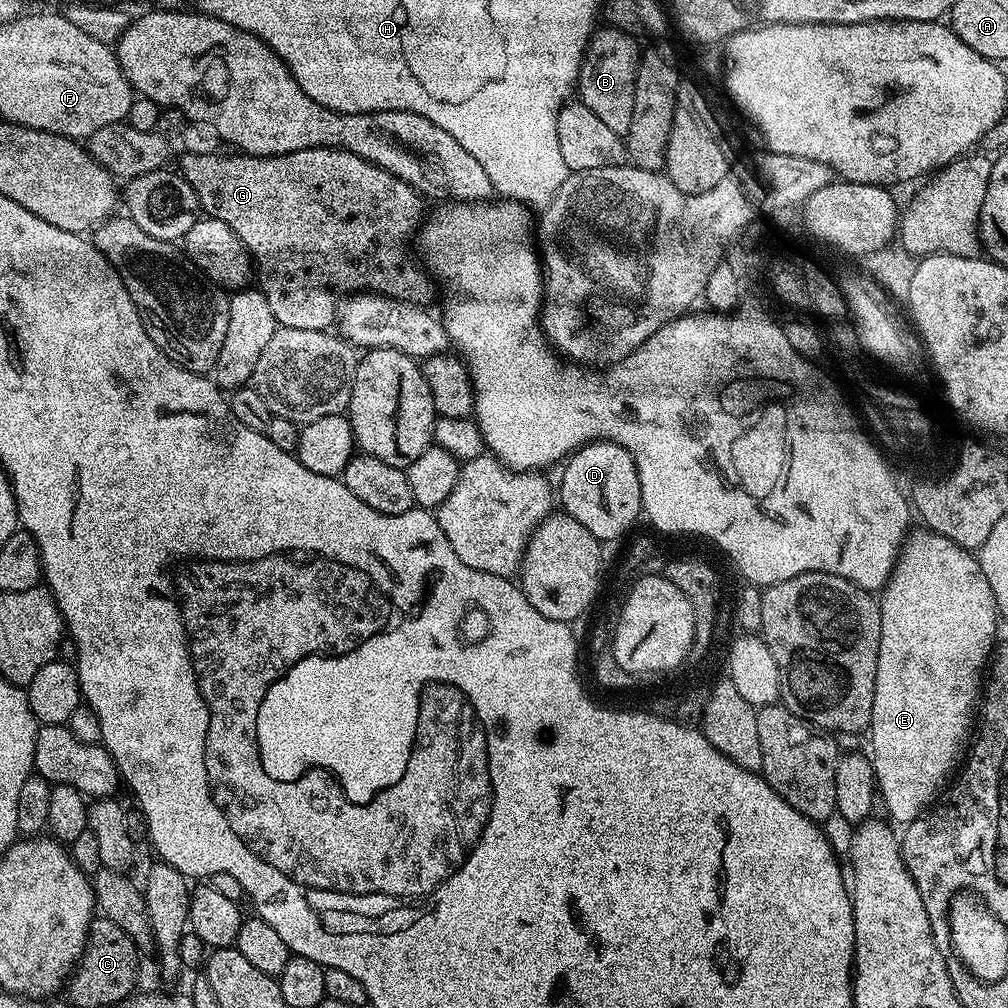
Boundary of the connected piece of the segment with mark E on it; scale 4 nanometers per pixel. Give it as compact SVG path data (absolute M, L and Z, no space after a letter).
M931 530L923 531L913 531L905 539L904 545L900 548L900 554L896 558L896 564L892 568L890 578L884 584L878 596L880 617L882 618L882 634L880 635L880 645L878 646L878 674L876 675L876 685L874 686L874 710L872 711L872 723L870 725L870 737L872 736L870 759L872 761L872 769L876 771L876 787L879 799L882 804L884 800L885 810L893 816L891 819L897 825L900 823L900 826L911 824L913 820L924 815L925 812L933 807L934 801L937 799L935 796L939 794L940 787L944 783L947 785L953 775L952 767L955 766L956 759L960 756L960 751L962 751L962 756L965 749L969 747L970 737L974 732L974 717L978 712L978 701L982 696L982 685L986 680L986 669L989 667L994 645L998 640L998 635L996 636L996 624L998 625L996 599L990 590L990 582L986 582L986 574L982 574L982 566L979 559L969 549L950 542L950 538L940 536Z

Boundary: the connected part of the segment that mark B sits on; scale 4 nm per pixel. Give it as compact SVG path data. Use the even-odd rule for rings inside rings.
M601 27L593 32L580 64L579 103L594 110L594 114L598 114L598 118L602 118L610 130L621 134L630 130L630 118L634 118L634 82L642 51L641 45L636 44L639 44L637 37L621 28Z

